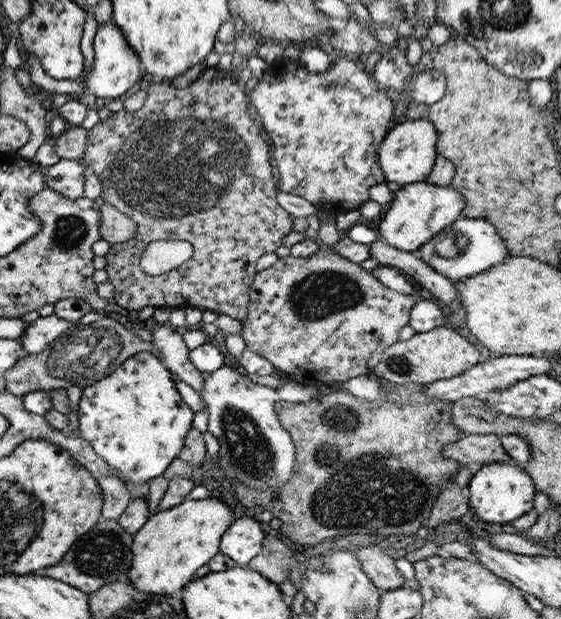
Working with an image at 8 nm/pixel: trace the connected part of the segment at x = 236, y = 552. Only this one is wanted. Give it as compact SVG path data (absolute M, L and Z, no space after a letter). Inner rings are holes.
M235 518L220 537L219 552L228 556L236 564L248 565L249 560L260 550L261 542L265 535L266 525L255 518Z

